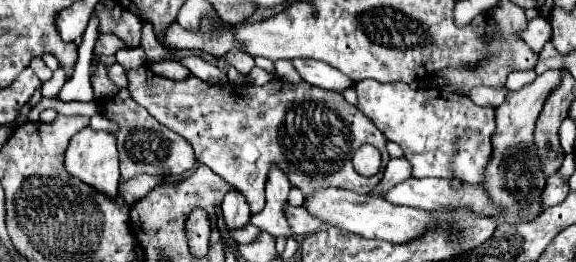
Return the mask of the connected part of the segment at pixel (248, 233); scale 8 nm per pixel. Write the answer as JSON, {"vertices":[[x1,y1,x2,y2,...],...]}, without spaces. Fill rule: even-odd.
{"vertices":[[246,225,244,229,238,229,238,231,232,231,230,235,234,237,236,243,252,243,256,239,256,235,260,235,262,231,256,227,256,225]]}

